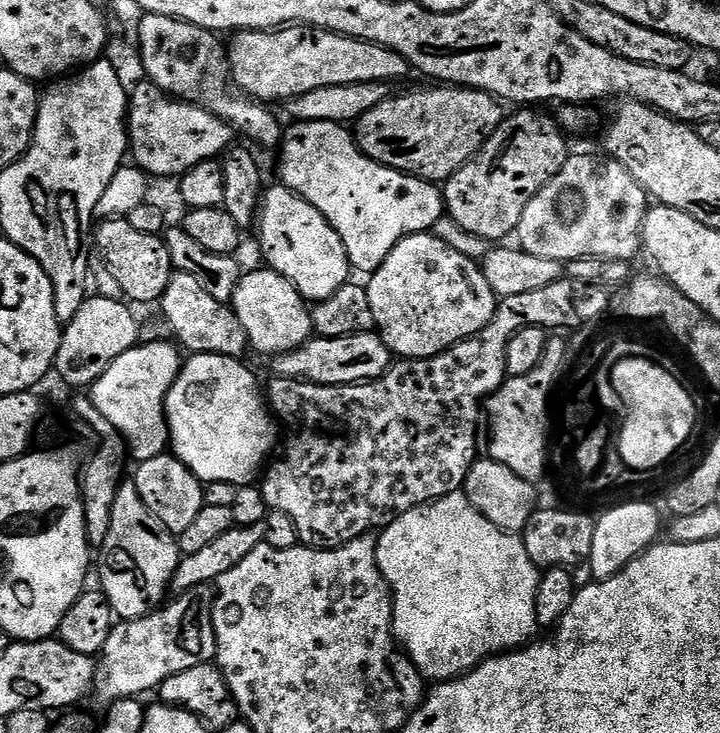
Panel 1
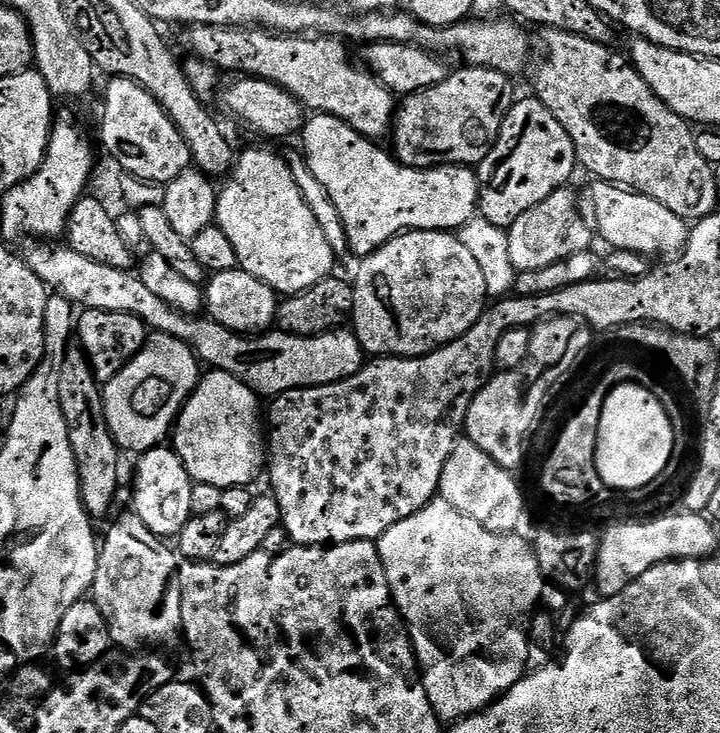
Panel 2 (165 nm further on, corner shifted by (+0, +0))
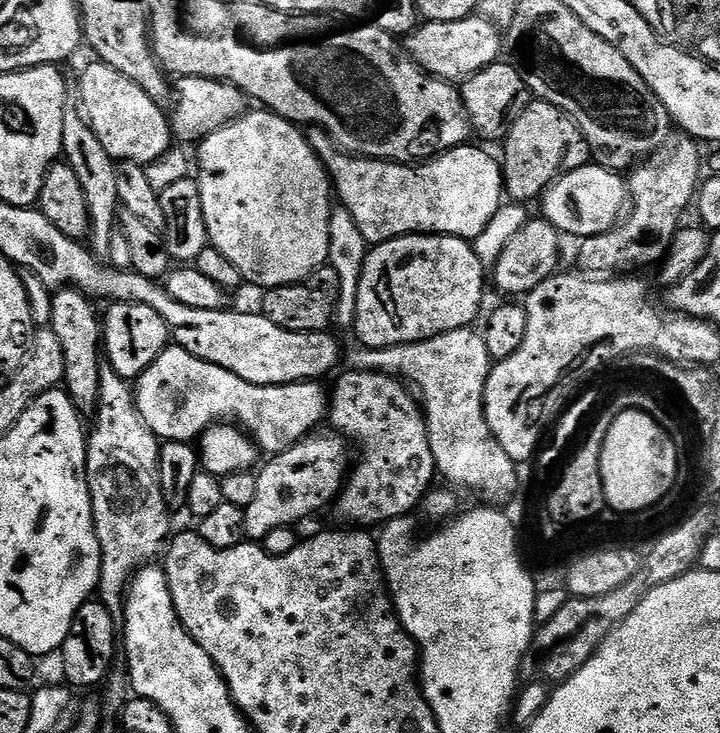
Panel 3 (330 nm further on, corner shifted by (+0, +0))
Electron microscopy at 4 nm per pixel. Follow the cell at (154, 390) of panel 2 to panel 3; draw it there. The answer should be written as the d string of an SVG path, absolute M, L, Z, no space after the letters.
M169 346L135 381L136 405L146 426L161 441L195 441L213 424L235 421L252 437L261 453L275 454L293 448L313 431L315 424L325 423L330 412L330 396L323 383L301 382L258 386L199 360L179 346Z

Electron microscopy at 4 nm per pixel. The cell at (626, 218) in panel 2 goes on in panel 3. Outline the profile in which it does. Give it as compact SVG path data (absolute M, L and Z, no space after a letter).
M590 162L578 170L561 176L544 191L542 216L565 237L597 236L616 227L618 221L625 215L629 200L628 186L621 173L604 168L601 164Z

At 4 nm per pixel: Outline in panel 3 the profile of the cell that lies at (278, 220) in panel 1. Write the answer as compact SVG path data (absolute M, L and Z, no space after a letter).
M267 110L256 111L260 112L249 111L232 124L226 125L222 130L218 130L207 136L206 139L199 141L200 176L198 175L198 183L202 194L202 214L206 222L211 247L222 250L222 254L226 254L226 258L230 258L230 262L234 262L234 266L238 266L238 270L244 275L245 281L249 285L251 283L257 284L260 290L267 290L302 282L308 276L314 275L319 268L328 264L330 218L334 207L334 189L332 187L332 177L329 176L327 168L320 161L320 155L312 149L312 144L305 133L292 121L284 120L274 112Z

